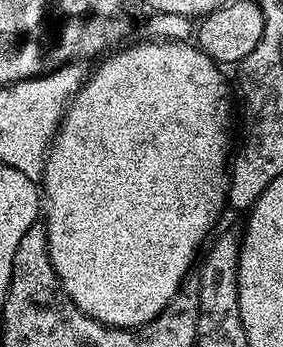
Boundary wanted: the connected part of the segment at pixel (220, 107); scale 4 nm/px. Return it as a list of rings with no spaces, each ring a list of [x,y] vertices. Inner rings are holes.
[[[186,40],[145,41],[138,42],[135,46],[126,44],[115,49],[97,63],[99,66],[95,70],[89,71],[86,81],[66,109],[40,177],[40,190],[44,195],[44,225],[52,268],[64,292],[81,314],[87,314],[102,326],[113,326],[116,330],[135,330],[138,326],[148,324],[177,296],[183,282],[187,281],[189,274],[186,273],[189,272],[190,265],[192,270],[208,235],[213,231],[214,223],[218,221],[219,214],[228,202],[232,90],[231,87],[230,90],[226,87],[226,78],[218,71],[221,70],[219,63],[213,62],[197,45]]]

